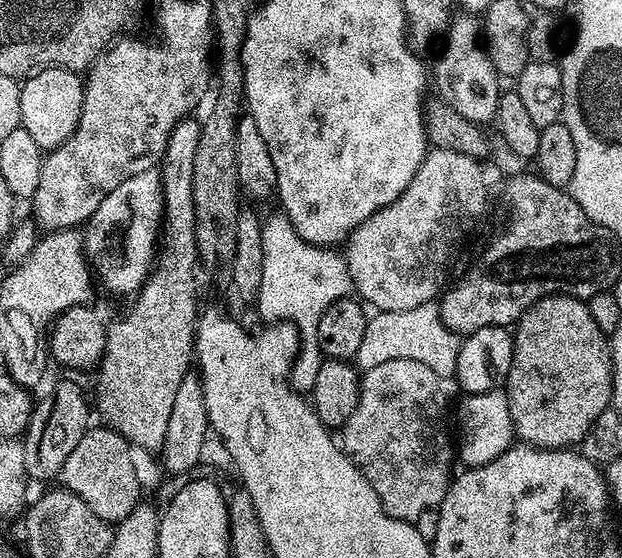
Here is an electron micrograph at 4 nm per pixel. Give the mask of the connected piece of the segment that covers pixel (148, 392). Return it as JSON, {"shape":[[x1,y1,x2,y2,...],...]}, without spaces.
{"shape":[[183,119,179,121,178,126,172,131,172,135,166,144,166,152,160,158,160,172,162,175,162,224,160,226,160,256,155,260,148,276,141,282,140,288,137,290,134,302,126,309,123,317,118,317,113,322,109,322,106,331,106,350,100,362,98,373,98,409,102,412,102,417,107,426,115,429,125,441,129,441,131,446,138,447,143,445,146,449,161,450,164,443,164,437,168,435,168,419,172,415,172,403,176,403,176,391,180,391,180,383,184,379,184,375,191,372,192,358,194,357,194,331,196,328,196,320,200,313,200,304,194,299,194,269,199,264,196,239,194,238,194,211,193,211,193,195,192,195,192,165,193,156,196,152,197,141,200,139,202,126,194,119]]}

